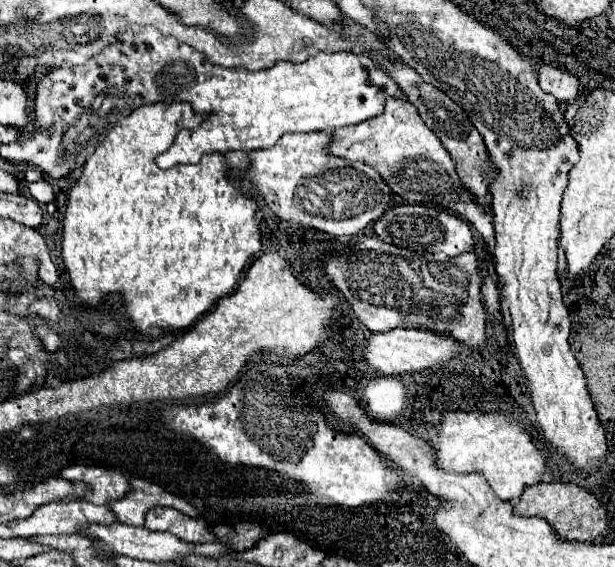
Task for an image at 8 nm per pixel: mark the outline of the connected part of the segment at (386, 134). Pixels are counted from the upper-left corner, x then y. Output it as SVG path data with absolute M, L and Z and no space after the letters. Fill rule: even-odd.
M389 97L385 101L383 115L367 123L335 129L331 135L333 141L329 143L327 153L349 161L363 161L371 165L391 187L391 191L403 197L405 201L429 205L429 207L435 203L443 209L449 207L453 213L465 217L485 239L493 237L491 209L485 211L473 203L471 193L463 187L461 179L455 173L453 159L449 157L441 141L421 121L417 109L413 109L413 105L409 105L407 101Z

